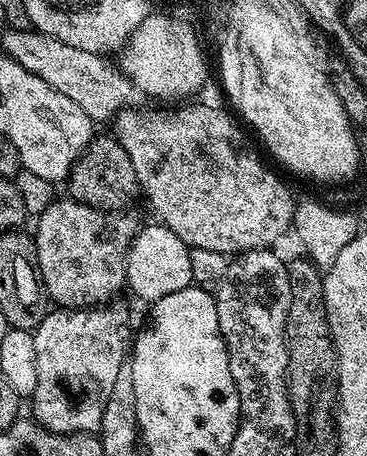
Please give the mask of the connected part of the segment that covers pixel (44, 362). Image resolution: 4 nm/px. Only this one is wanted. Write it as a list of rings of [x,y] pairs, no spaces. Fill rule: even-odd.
[[[121,299],[84,309],[57,307],[46,312],[32,334],[35,339],[35,367],[39,371],[39,383],[35,383],[31,398],[32,416],[50,433],[93,433],[100,430],[115,379],[119,379],[119,371],[127,365],[127,342],[130,340],[128,307]]]

